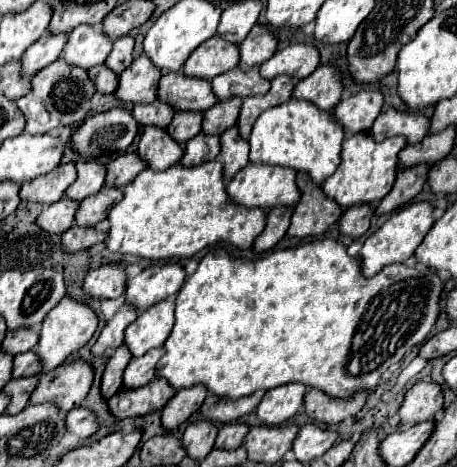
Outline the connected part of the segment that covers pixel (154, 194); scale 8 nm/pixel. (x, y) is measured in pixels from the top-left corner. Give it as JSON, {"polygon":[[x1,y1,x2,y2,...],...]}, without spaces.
{"polygon":[[209,161,199,167,185,169,181,165,169,167,167,171,143,169,125,189,123,199,109,211,109,231,105,239,105,247,109,251,117,251,123,255,137,255,143,259,159,261,159,259,189,259,205,247,213,245,231,245,235,249,249,249,255,237,265,227,265,211,261,209,243,209,233,207,225,193,223,183,223,167,219,161]]}

